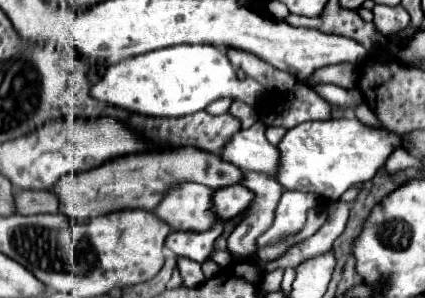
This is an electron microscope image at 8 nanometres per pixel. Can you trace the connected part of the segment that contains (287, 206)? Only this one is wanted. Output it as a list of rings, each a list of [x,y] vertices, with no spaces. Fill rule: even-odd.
[[[285,190],[279,198],[275,208],[273,224],[257,238],[257,246],[265,246],[279,236],[291,234],[293,230],[303,228],[307,212],[319,206],[319,196],[313,192],[299,192],[299,190]]]

